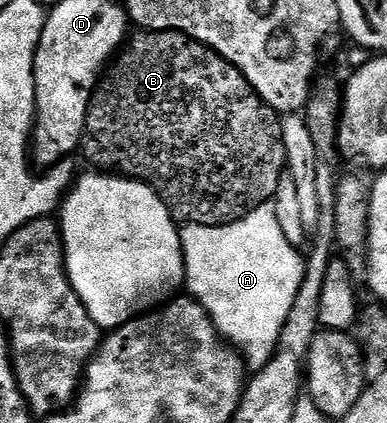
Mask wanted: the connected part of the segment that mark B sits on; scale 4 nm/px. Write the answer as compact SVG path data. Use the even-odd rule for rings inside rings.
M138 30L135 33L135 36L133 33L125 41L124 47L117 53L113 63L105 69L104 75L99 79L98 87L94 89L94 97L90 99L90 109L86 115L86 134L82 137L80 145L81 155L86 155L87 162L94 164L90 166L103 173L117 174L149 184L168 206L171 216L179 225L203 224L219 228L222 224L235 224L238 220L253 216L260 206L273 201L276 190L280 186L280 178L286 172L286 151L279 113L259 98L244 73L236 65L228 63L220 53L208 45L185 36L182 32Z

